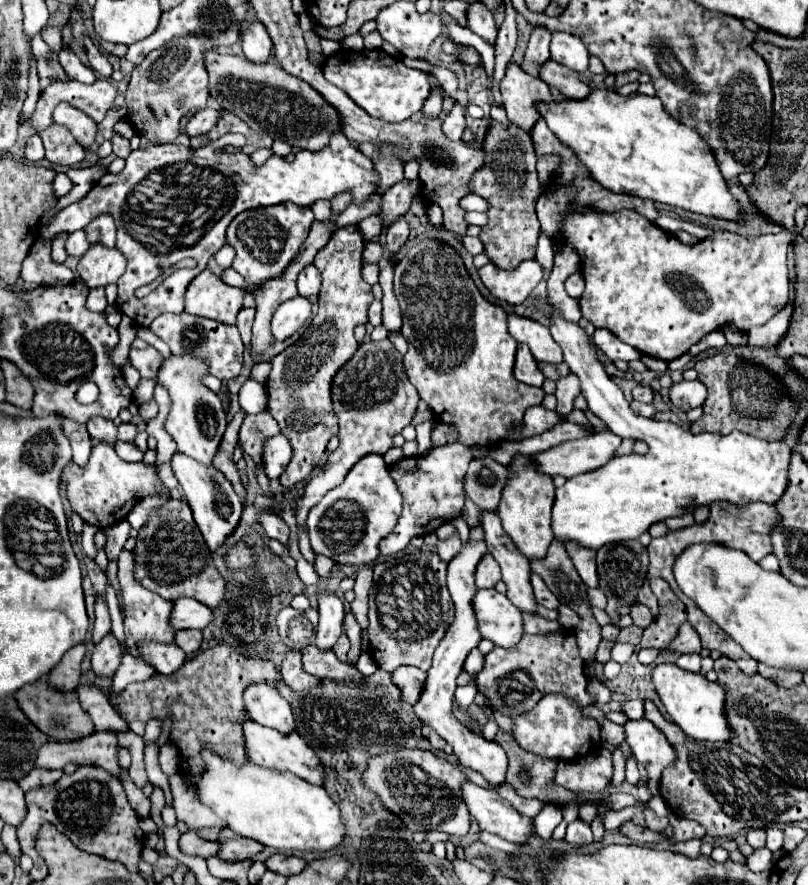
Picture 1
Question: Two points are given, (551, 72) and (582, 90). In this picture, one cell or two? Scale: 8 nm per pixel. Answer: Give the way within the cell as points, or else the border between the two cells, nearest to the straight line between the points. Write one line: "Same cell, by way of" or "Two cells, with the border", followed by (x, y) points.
Same cell, by way of (567, 82)

